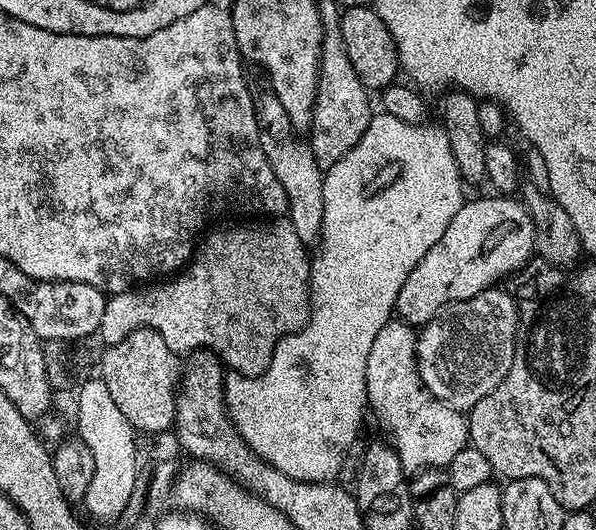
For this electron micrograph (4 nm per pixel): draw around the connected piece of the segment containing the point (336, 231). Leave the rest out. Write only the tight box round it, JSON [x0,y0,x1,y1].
[222,113,459,483]

